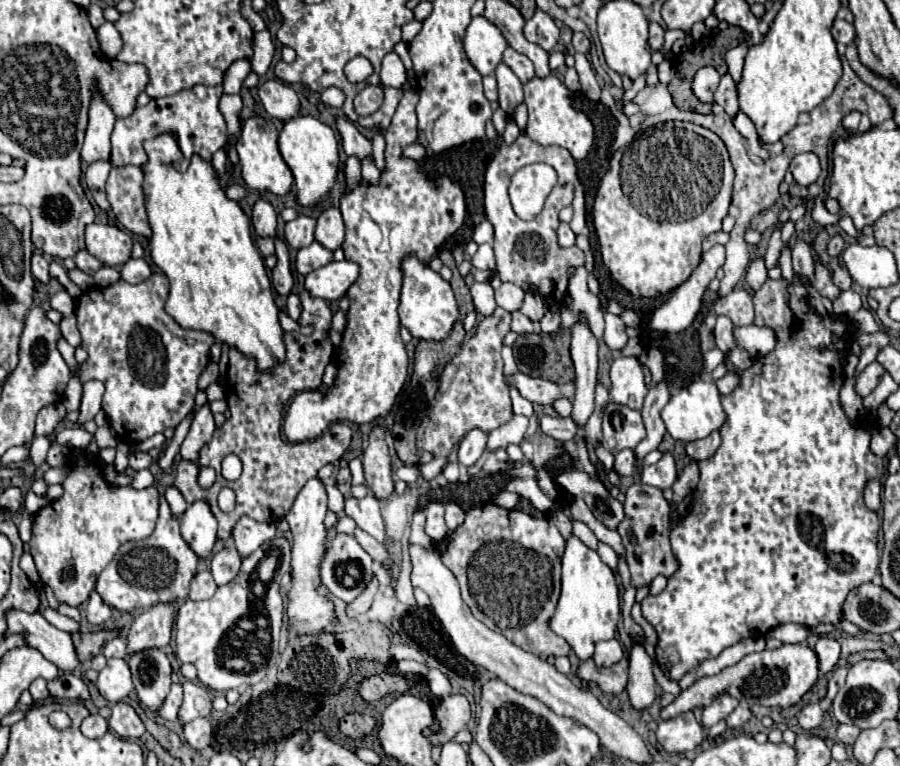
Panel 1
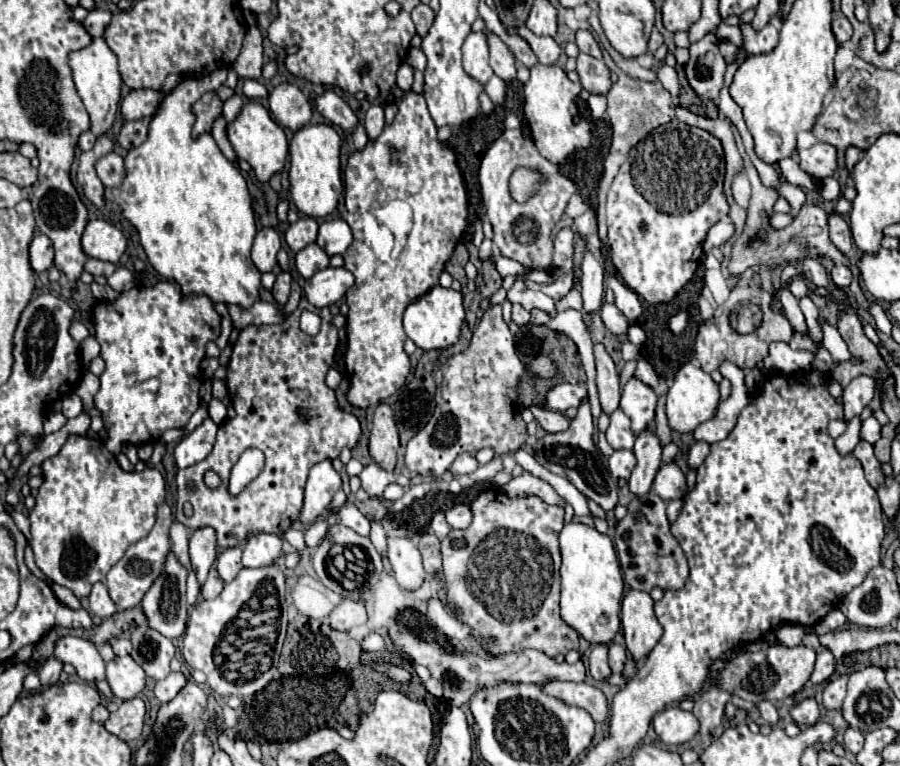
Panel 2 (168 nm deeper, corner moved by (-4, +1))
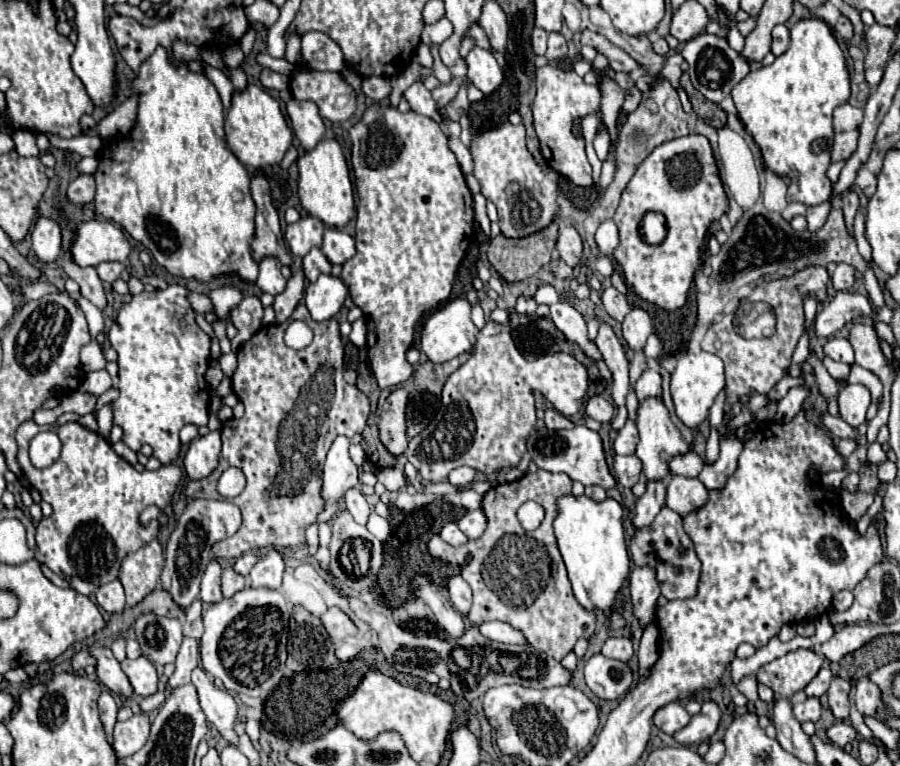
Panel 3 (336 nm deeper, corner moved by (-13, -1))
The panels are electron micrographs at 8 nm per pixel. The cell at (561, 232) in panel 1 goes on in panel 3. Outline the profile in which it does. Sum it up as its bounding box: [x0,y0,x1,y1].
[556,225,582,267]

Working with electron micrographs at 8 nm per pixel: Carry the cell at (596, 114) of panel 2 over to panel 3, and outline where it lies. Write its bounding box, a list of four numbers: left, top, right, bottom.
[594,131,610,161]

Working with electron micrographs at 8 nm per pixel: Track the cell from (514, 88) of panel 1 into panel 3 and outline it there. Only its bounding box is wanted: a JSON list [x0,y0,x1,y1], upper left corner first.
[478,1,508,53]

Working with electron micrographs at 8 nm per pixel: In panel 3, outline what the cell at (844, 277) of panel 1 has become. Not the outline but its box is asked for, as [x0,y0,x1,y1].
[832,263,854,291]

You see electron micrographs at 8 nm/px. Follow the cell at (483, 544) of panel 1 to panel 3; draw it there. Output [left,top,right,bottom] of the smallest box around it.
[428,473,596,661]

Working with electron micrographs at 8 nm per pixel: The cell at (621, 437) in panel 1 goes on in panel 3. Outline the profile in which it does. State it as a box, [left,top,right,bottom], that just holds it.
[614,419,638,455]

